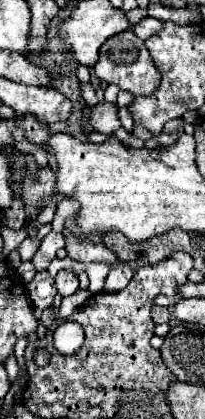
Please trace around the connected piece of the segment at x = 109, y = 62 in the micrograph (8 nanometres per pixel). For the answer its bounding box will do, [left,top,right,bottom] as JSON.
[94,31,158,95]

